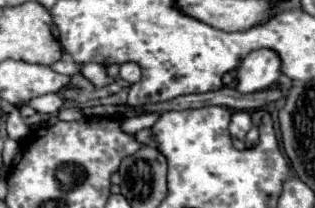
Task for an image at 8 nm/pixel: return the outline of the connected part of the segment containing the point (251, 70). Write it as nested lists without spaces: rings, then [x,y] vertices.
[[[259,49],[249,53],[239,69],[237,69],[237,91],[239,93],[253,93],[257,89],[267,89],[277,83],[279,71],[279,55],[271,49]]]

